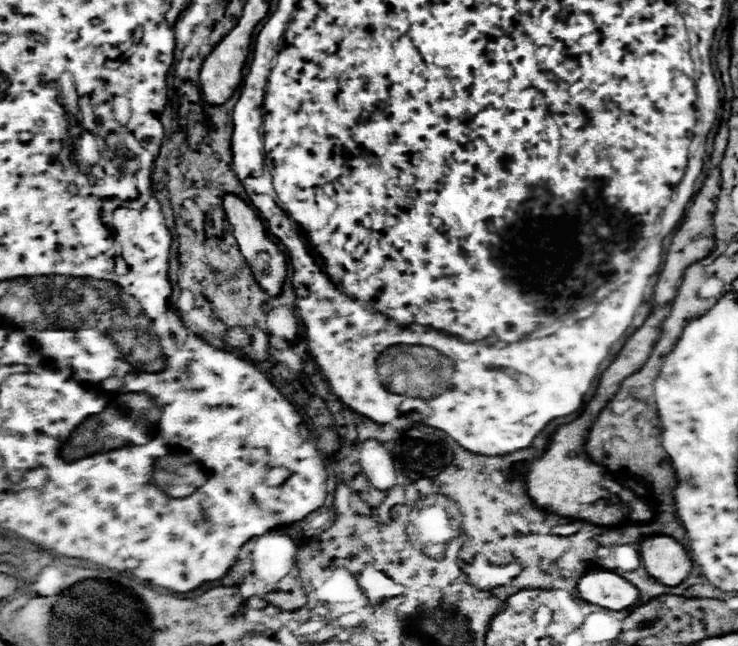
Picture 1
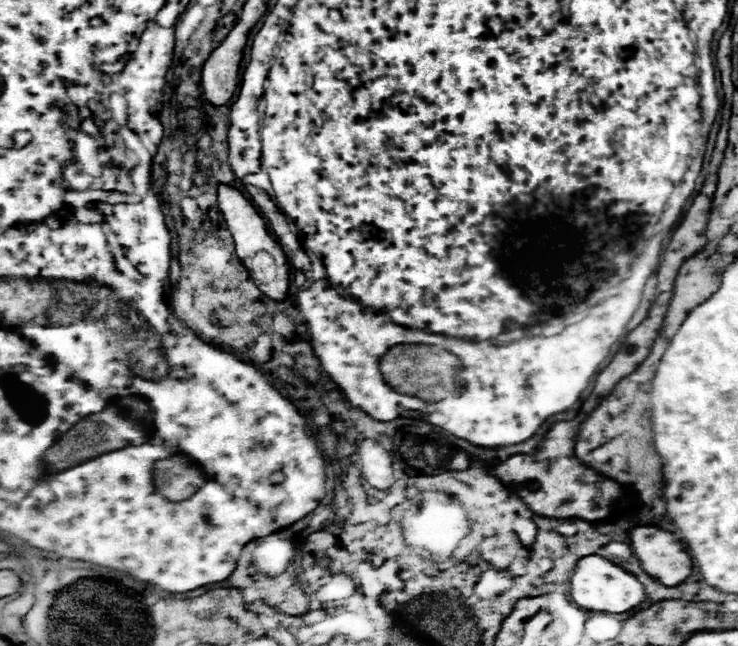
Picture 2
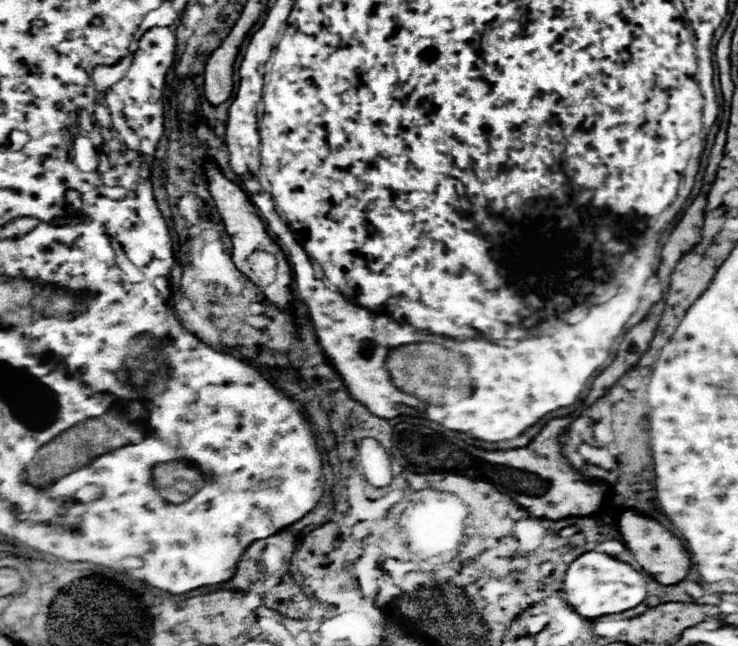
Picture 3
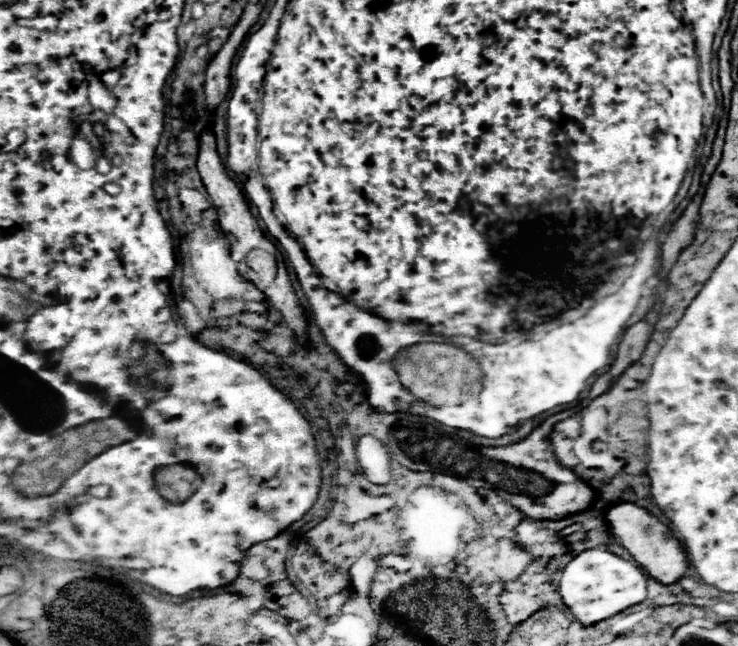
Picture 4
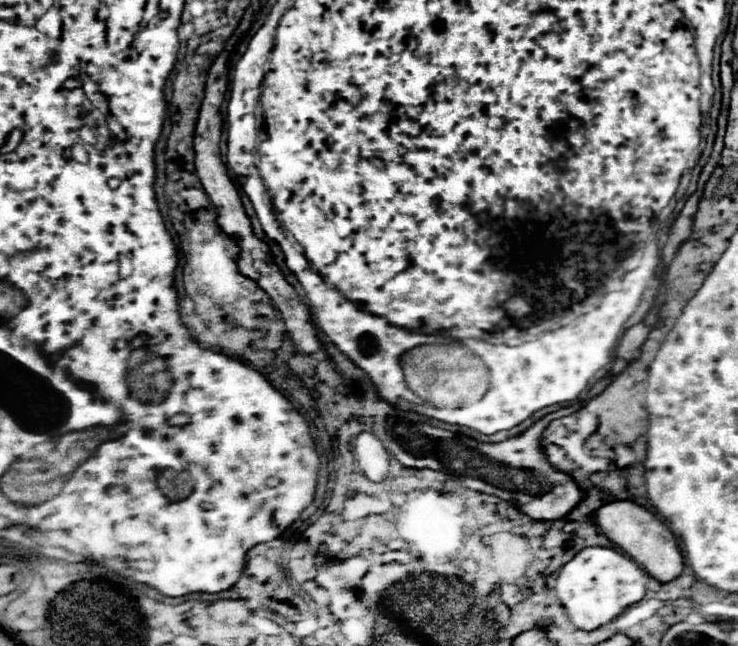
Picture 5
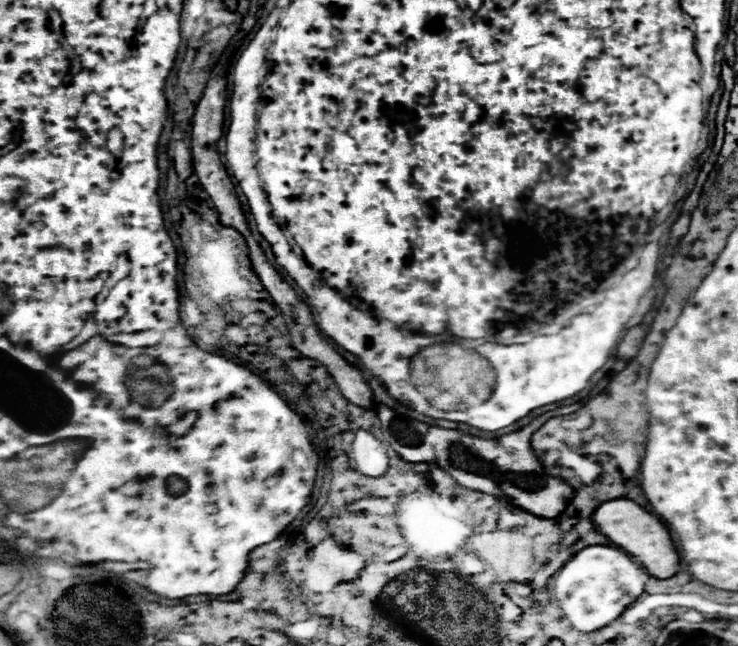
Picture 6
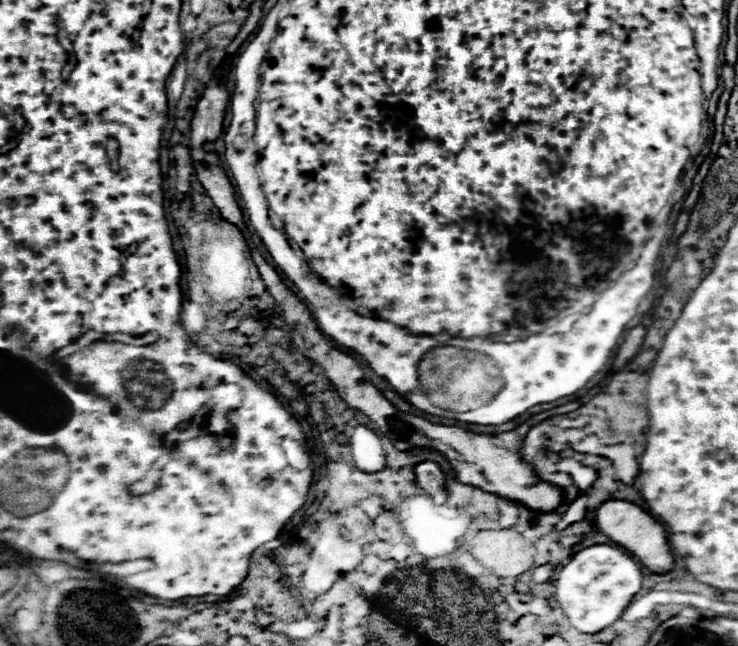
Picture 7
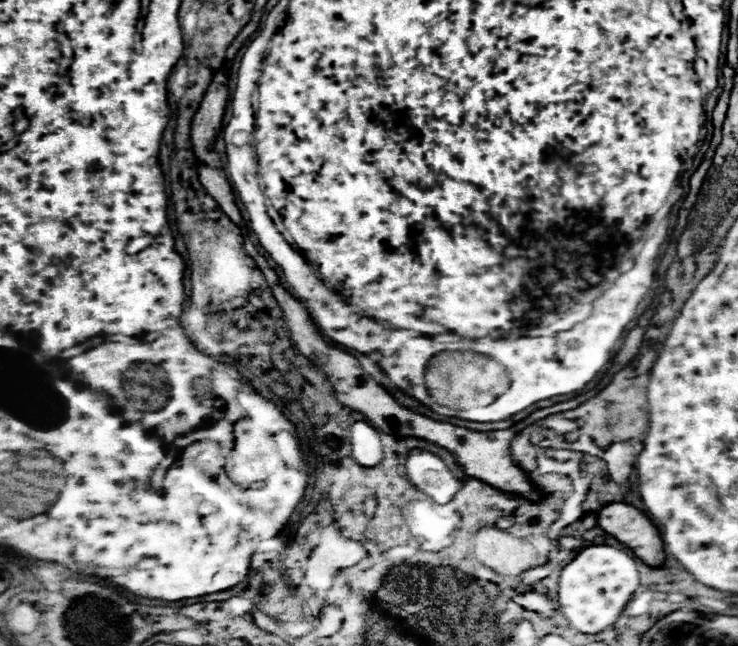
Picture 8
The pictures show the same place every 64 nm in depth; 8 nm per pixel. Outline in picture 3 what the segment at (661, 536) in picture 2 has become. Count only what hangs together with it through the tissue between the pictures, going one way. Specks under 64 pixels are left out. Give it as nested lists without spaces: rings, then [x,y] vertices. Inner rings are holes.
[[[626,510],[620,514],[620,532],[622,532],[624,544],[634,554],[638,566],[644,572],[648,572],[656,582],[669,586],[682,582],[688,576],[692,566],[688,550],[684,548],[682,540],[676,538],[670,530],[666,530],[660,522],[646,518],[642,514],[636,514],[634,510]]]

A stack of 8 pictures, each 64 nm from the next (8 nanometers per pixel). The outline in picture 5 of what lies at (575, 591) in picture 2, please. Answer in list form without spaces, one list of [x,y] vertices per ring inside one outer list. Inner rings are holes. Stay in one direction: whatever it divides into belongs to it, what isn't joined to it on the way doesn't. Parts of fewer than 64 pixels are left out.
[[[584,548],[566,566],[562,566],[556,582],[558,598],[580,630],[594,630],[616,618],[628,606],[640,602],[646,594],[646,572],[634,570],[634,560],[612,548]]]

